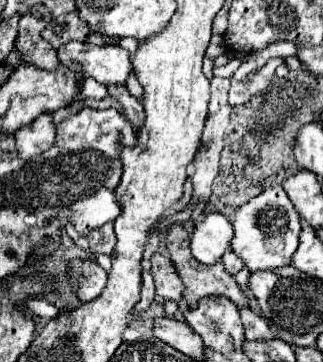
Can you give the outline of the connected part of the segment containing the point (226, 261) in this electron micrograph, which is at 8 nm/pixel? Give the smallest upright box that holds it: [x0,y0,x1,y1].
[221,251,243,275]

